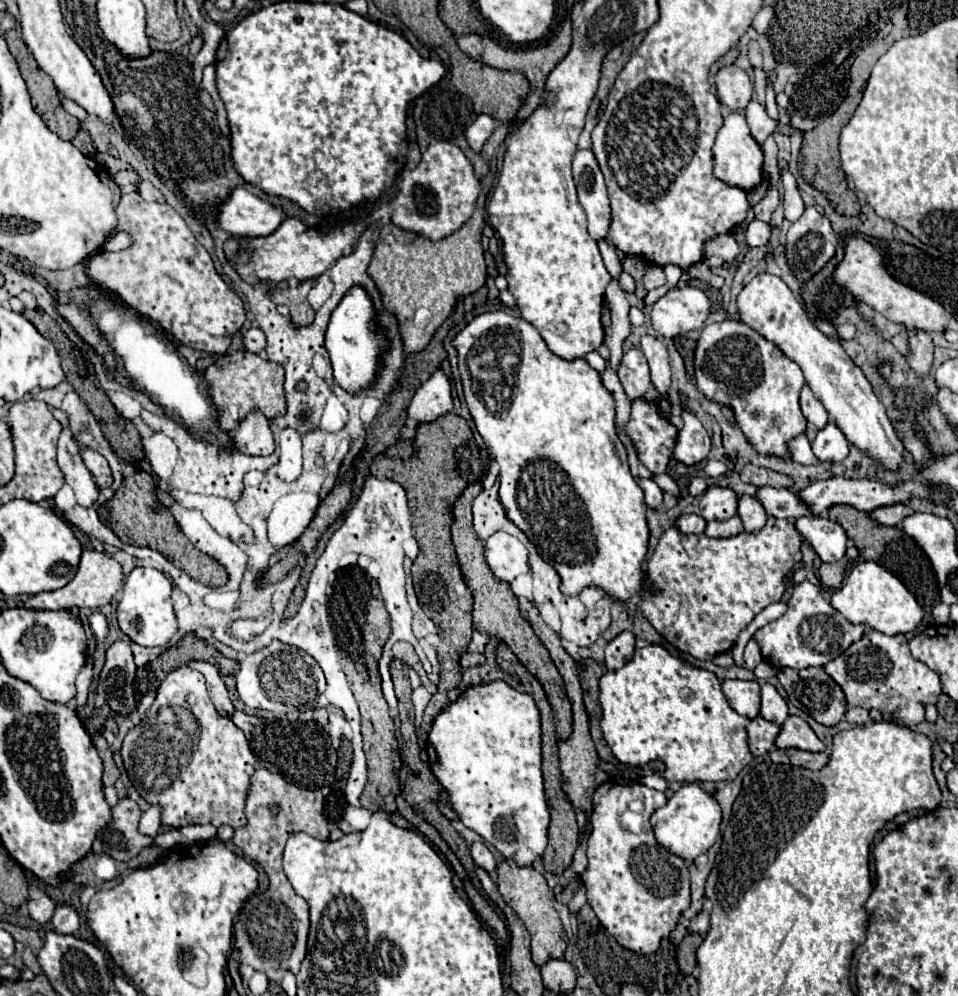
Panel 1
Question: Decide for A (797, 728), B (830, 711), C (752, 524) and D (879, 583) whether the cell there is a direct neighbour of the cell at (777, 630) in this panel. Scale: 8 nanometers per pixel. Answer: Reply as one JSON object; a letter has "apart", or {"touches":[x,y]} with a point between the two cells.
{"A":"apart","B":{"touches":[801,668]},"C":"apart","D":{"touches":[844,615]}}

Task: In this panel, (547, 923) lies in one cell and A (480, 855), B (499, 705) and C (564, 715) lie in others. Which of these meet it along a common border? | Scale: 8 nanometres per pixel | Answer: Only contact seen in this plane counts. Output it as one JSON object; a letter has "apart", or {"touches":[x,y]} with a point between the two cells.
{"A":{"touches":[496,870]},"B":{"touches":[516,863]},"C":"apart"}

